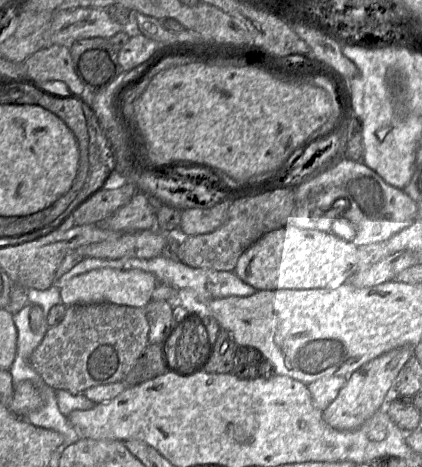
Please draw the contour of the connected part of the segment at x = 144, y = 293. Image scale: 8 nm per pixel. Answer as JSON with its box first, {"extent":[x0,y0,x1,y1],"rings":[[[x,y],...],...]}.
{"extent":[60,268,159,308],"rings":[[[98,268],[71,278],[60,291],[62,303],[66,306],[75,304],[114,303],[131,307],[144,308],[152,300],[152,292],[159,284],[156,277],[140,269]]]}

